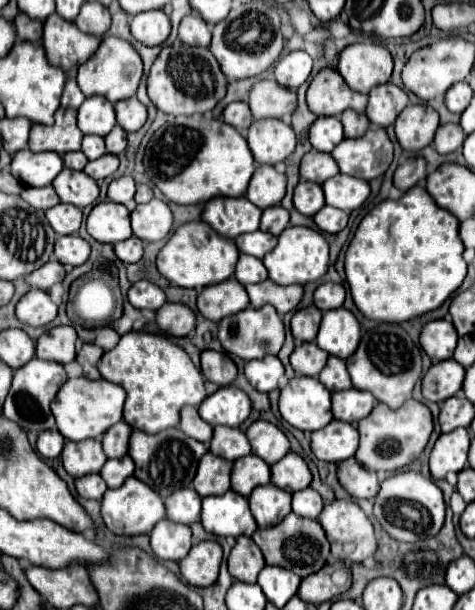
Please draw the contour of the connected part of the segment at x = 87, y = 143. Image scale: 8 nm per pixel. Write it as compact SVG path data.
M83 136L83 148L81 152L89 158L89 160L95 160L99 156L103 156L107 152L105 148L105 140L103 138L89 138L89 136Z

